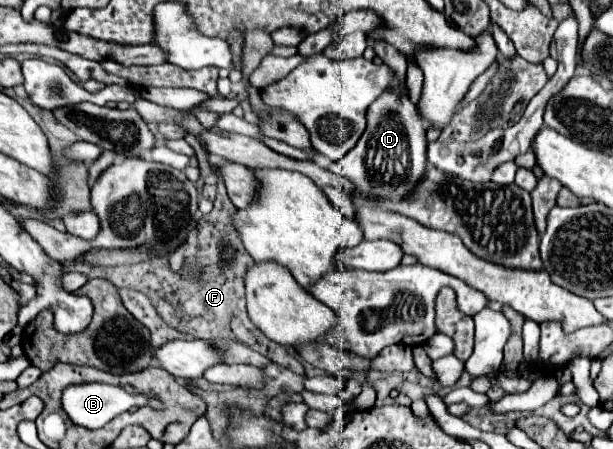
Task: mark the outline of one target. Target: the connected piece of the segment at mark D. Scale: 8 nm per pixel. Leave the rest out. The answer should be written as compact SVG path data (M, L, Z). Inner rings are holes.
M393 88L385 90L369 108L367 108L367 128L361 134L359 142L339 160L329 166L341 178L349 178L363 196L379 196L383 200L401 200L413 190L421 174L425 172L425 122L417 114L417 108L411 104L409 96L403 90Z

